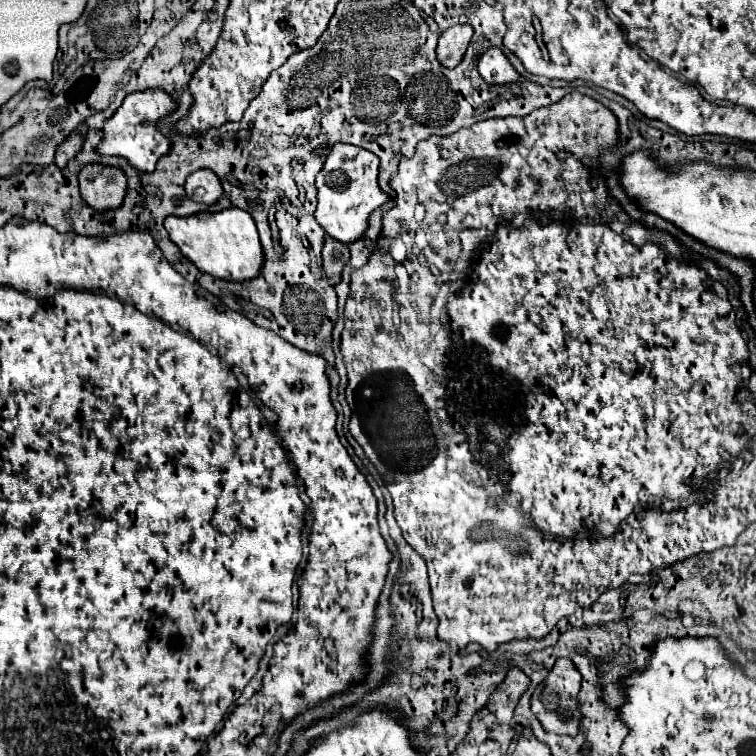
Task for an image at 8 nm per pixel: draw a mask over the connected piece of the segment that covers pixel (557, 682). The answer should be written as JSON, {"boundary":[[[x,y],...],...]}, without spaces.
{"boundary":[[[564,658],[554,664],[548,678],[540,684],[540,688],[536,688],[532,696],[532,712],[536,714],[546,732],[554,732],[560,736],[576,736],[576,732],[580,732],[580,720],[582,720],[582,712],[578,712],[580,682],[582,682],[580,672],[572,664],[572,660]]]}

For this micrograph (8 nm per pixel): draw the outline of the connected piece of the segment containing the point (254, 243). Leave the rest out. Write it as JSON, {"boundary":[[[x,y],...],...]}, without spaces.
{"boundary":[[[228,208],[212,214],[208,220],[200,220],[198,216],[168,216],[164,220],[164,226],[170,234],[170,240],[198,270],[214,278],[232,282],[252,280],[260,274],[260,268],[264,264],[264,248],[258,238],[258,228],[246,210]]]}

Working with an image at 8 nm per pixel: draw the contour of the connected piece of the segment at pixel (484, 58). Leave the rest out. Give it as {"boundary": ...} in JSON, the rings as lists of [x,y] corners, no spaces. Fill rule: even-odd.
{"boundary":[[[488,48],[478,58],[478,72],[488,84],[514,84],[520,80],[520,74],[512,68],[500,48]]]}

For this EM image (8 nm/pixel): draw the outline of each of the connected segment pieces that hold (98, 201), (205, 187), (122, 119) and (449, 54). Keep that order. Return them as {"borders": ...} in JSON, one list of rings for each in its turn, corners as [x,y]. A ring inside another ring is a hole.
{"borders":[[[[88,164],[78,174],[78,180],[82,198],[90,208],[98,212],[120,208],[126,194],[126,176],[122,170],[100,164]],[[110,176],[114,176],[114,180],[110,180]]],[[[198,170],[186,180],[186,196],[202,204],[214,204],[222,196],[222,184],[210,170]]],[[[144,90],[128,94],[118,112],[104,122],[102,140],[96,146],[96,152],[100,156],[120,156],[128,160],[128,164],[138,172],[154,172],[160,154],[168,154],[170,150],[170,140],[162,136],[154,124],[158,118],[166,116],[172,110],[174,102],[164,90]]],[[[468,24],[448,28],[440,36],[438,48],[436,48],[440,64],[446,66],[446,68],[456,68],[464,58],[464,52],[466,52],[466,48],[472,40],[472,34],[474,34],[474,28],[468,26]]]]}

